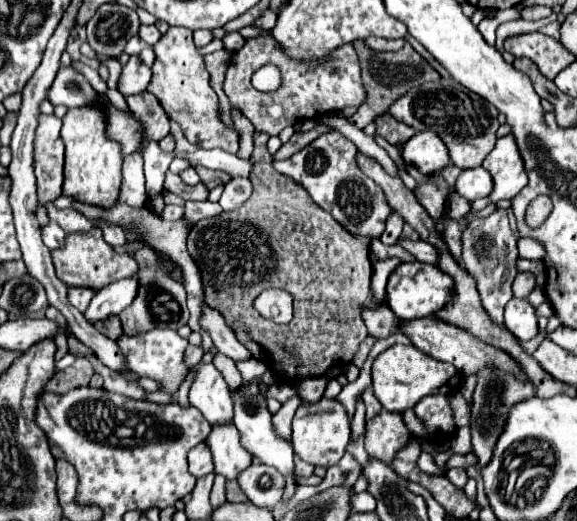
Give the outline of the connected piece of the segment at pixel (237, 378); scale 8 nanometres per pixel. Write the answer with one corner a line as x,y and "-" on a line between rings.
216,354
216,356
214,356
214,366
222,372
222,376
224,376
224,380
226,380
230,392
236,392
236,388
240,388
240,386
244,384
244,382
242,382
242,376
240,376
236,364
234,364
234,360
230,360
228,356

